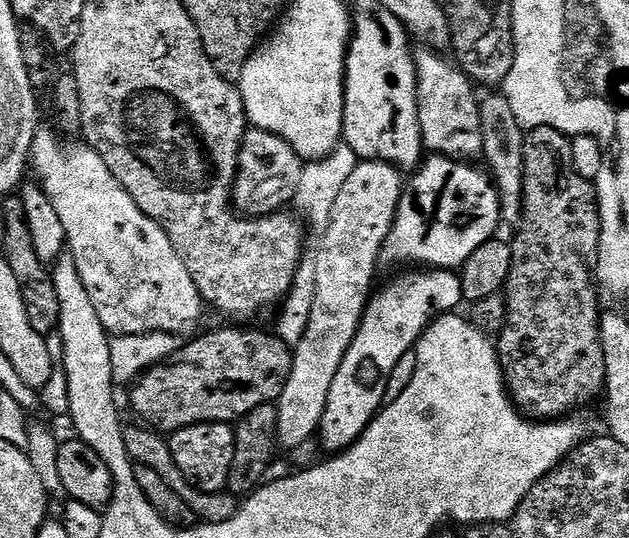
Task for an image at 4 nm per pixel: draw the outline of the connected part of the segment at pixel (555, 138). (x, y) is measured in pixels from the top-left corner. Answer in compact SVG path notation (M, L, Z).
M549 126L530 129L525 135L525 170L523 171L523 219L517 225L515 240L510 241L513 262L509 270L505 299L507 301L507 321L497 337L497 355L499 365L503 367L503 382L507 385L507 395L511 403L519 409L522 415L536 422L550 422L556 418L566 417L574 408L582 406L586 400L604 391L605 378L605 350L601 346L601 307L599 296L591 289L597 280L597 265L599 263L599 243L601 242L601 218L599 217L599 194L596 185L590 180L581 178L573 166L573 150L571 141L564 132L553 130Z

